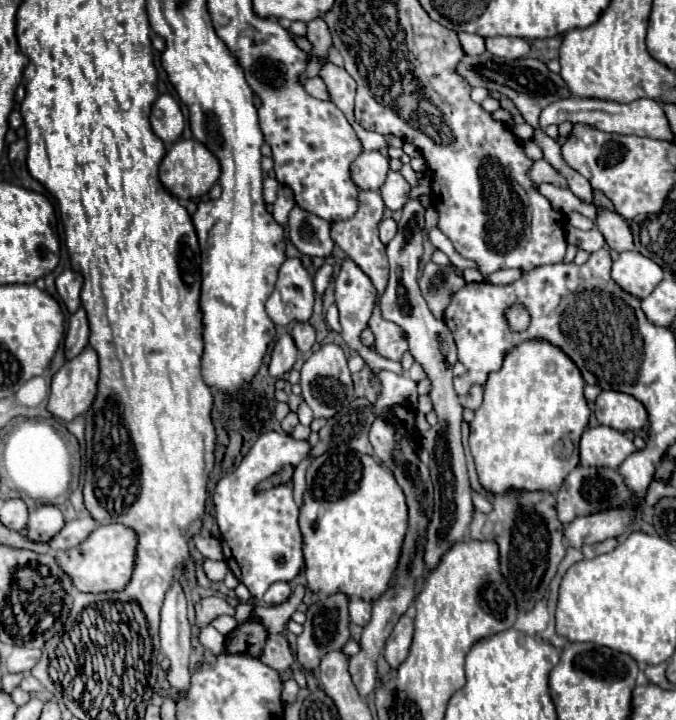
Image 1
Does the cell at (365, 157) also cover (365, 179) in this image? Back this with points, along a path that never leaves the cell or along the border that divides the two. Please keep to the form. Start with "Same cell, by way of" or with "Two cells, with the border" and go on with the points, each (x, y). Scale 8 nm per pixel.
Same cell, by way of (368, 170)

